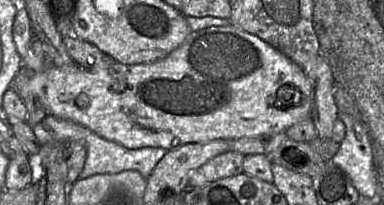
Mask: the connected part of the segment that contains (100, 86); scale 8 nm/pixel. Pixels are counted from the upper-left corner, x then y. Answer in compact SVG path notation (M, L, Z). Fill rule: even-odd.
M229 24L227 26L212 26L199 31L192 31L188 38L165 58L152 63L126 65L118 62L98 63L91 68L83 68L77 64L70 67L56 68L35 73L28 82L28 89L35 95L45 108L47 114L56 118L80 124L98 136L115 142L128 149L144 147L162 147L166 150L178 148L191 143L207 143L216 139L236 140L240 138L256 137L261 135L277 134L286 131L292 125L311 118L314 98L313 83L305 70L295 64L285 55L254 34ZM285 88L283 93L291 97L292 105L279 106L277 92Z

